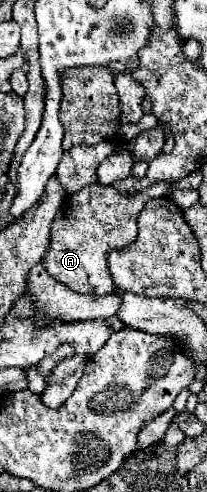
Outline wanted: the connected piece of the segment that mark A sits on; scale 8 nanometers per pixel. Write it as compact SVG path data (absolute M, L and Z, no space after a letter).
M97 183L83 187L83 191L75 193L69 199L69 205L65 205L65 213L62 213L61 207L53 219L51 245L45 257L47 273L59 283L83 295L91 293L101 297L105 293L113 293L115 285L107 269L107 253L135 241L137 217L141 209L147 205L147 201L165 197L167 191L169 183L153 183L151 187L135 195L121 195L117 189Z

